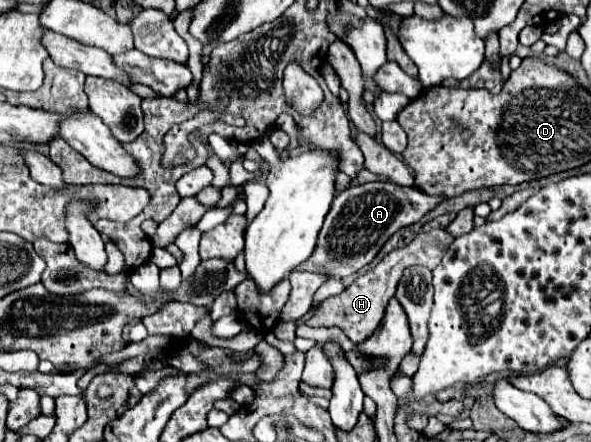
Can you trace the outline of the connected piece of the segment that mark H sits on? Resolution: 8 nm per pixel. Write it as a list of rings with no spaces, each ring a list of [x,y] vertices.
[[[444,230],[420,232],[408,246],[392,250],[390,254],[384,256],[384,260],[380,264],[376,264],[366,274],[358,276],[342,294],[324,300],[320,304],[320,308],[314,312],[314,316],[306,324],[308,326],[338,326],[352,340],[354,346],[362,344],[378,328],[378,324],[380,324],[380,320],[384,316],[384,310],[386,310],[390,298],[396,292],[396,286],[398,286],[398,280],[402,278],[404,268],[414,266],[414,264],[426,266],[430,270],[436,268],[450,244],[452,244],[452,236],[446,234]]]

